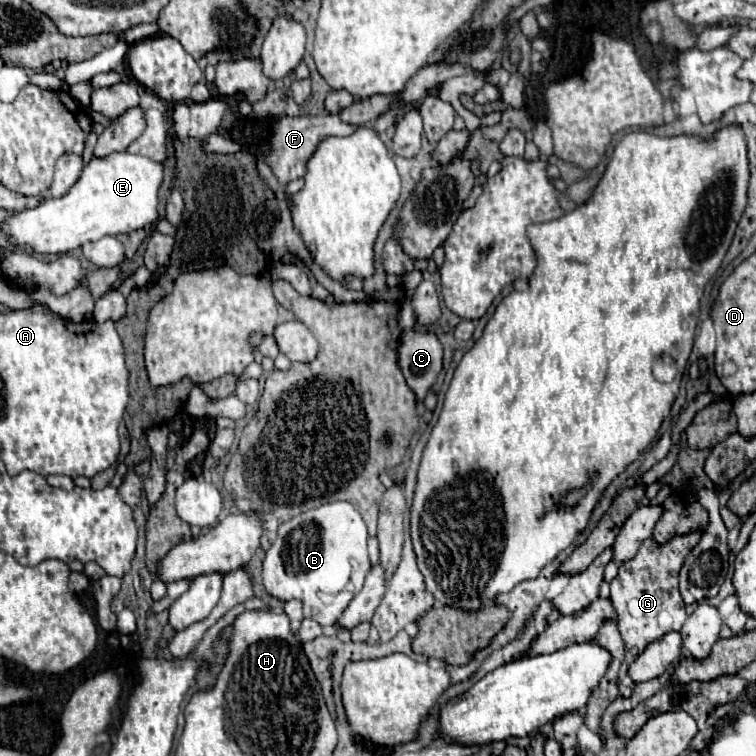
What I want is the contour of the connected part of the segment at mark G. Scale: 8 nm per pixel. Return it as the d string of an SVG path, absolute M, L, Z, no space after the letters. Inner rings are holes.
M698 528L690 534L674 536L664 544L648 538L646 542L642 542L638 554L626 560L618 570L618 576L610 582L610 600L616 606L618 628L626 644L626 658L620 666L620 676L628 676L630 662L634 662L634 658L638 658L638 654L642 654L642 650L646 650L650 642L662 638L666 632L680 630L684 626L688 616L682 594L678 590L678 574L690 550L700 542L702 532L704 530Z

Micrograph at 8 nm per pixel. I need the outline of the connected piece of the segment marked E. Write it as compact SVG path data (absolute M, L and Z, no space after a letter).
M114 152L102 160L92 158L66 196L46 198L38 208L14 214L2 228L12 244L30 246L40 254L66 254L102 236L130 234L154 224L162 180L164 164L142 154Z

